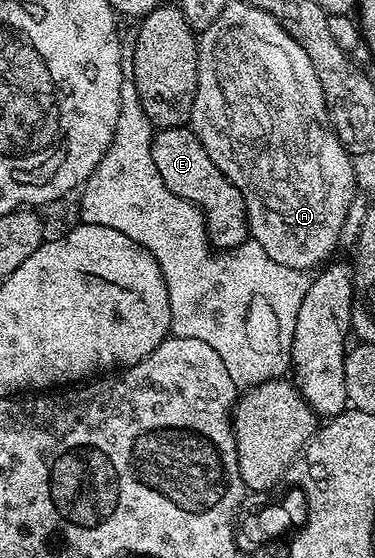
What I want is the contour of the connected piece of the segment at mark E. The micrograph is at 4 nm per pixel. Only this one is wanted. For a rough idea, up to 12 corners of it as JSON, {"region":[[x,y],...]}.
{"region":[[187,125],[157,129],[162,182],[200,207],[208,240],[249,241],[242,192]]}

